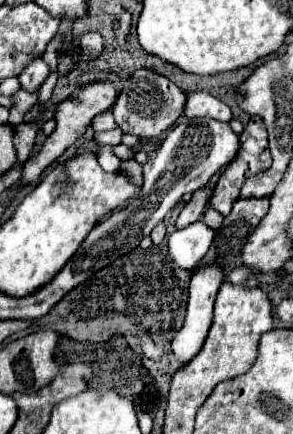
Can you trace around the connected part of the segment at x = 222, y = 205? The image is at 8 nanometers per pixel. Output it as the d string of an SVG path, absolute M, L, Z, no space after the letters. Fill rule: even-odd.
M251 116L249 124L245 126L243 134L239 136L239 142L241 142L239 154L221 172L221 176L219 176L219 180L217 180L215 188L213 188L213 196L209 200L209 208L221 212L223 216L227 216L231 212L231 206L239 198L239 192L241 192L241 186L245 184L245 180L259 174L259 172L269 170L269 166L271 166L271 154L269 154L269 146L267 146L267 132L265 132L265 124L263 124L263 120L259 116Z

